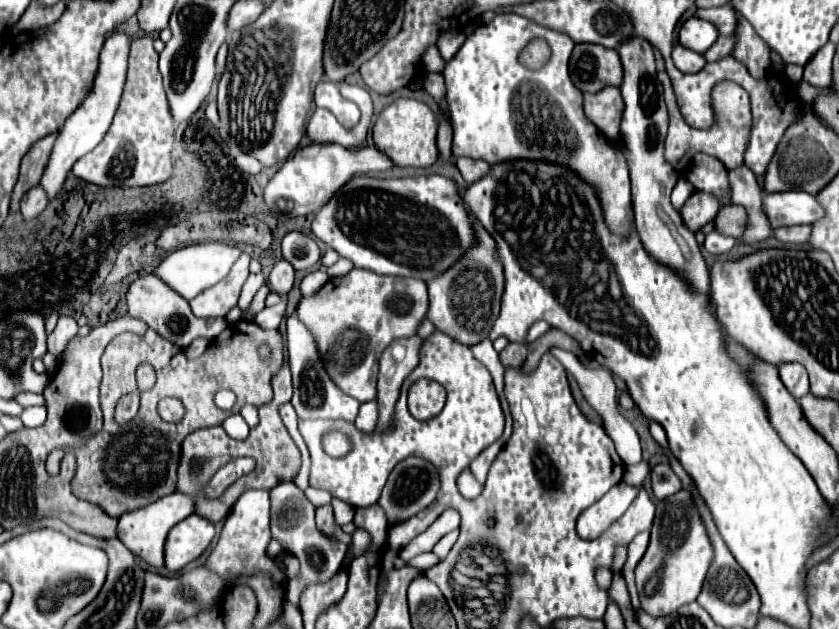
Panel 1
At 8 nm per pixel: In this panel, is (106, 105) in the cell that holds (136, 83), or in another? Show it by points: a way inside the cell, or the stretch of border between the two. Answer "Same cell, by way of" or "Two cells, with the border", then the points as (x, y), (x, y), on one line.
Two cells, with the border (70, 174), (73, 165), (83, 155), (90, 153), (101, 143), (113, 122), (113, 117), (117, 112), (125, 86), (132, 38)

